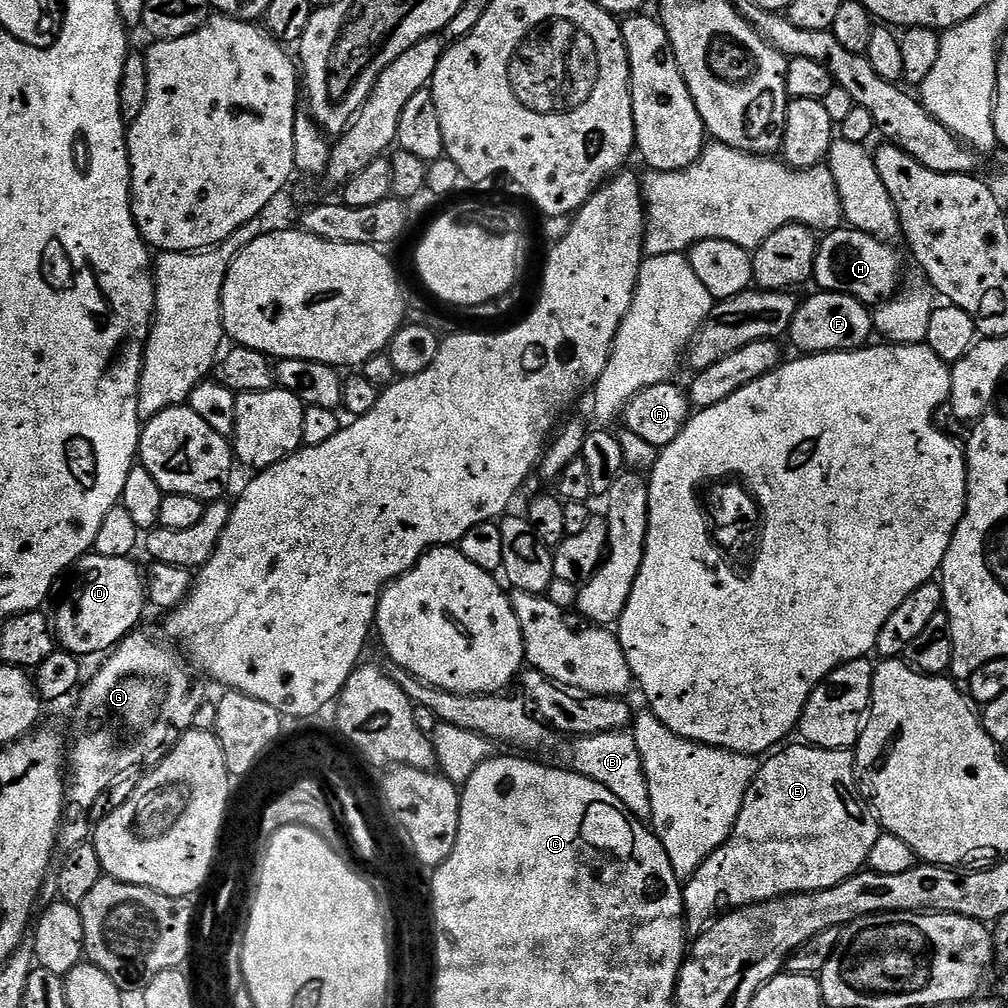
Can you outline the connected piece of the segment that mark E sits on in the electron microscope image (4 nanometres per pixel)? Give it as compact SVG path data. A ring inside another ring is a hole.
M803 742L795 743L789 743L783 750L773 751L761 763L750 790L746 790L746 798L742 802L742 810L734 822L734 830L730 834L730 838L726 838L726 842L722 846L718 846L718 850L714 850L714 854L710 854L710 858L706 858L706 862L702 862L702 866L698 866L698 870L693 876L687 877L683 890L684 914L686 928L689 933L699 934L703 932L711 921L721 915L722 910L745 908L747 904L761 904L767 900L779 900L782 896L794 896L801 892L821 892L827 888L838 886L843 880L849 880L851 876L855 876L867 865L870 850L874 847L874 842L878 842L878 838L882 835L882 829L879 823L870 815L869 809L865 805L865 809L860 805L858 773L853 753L848 750L813 748Z

